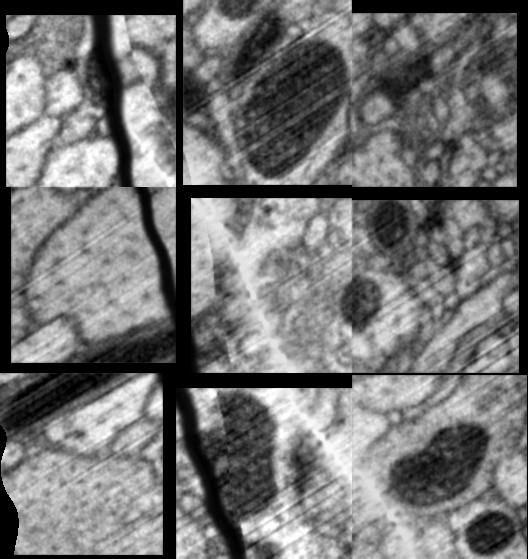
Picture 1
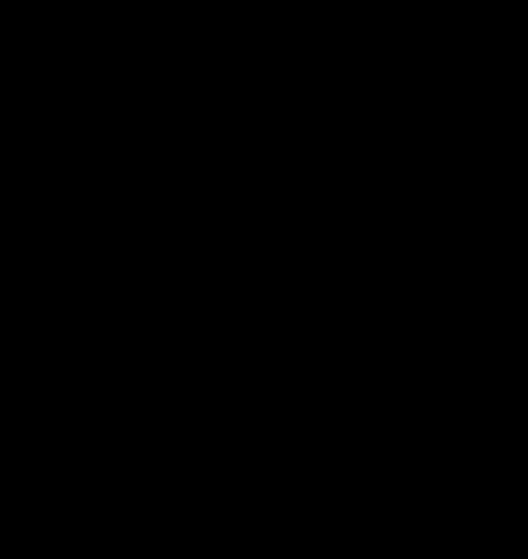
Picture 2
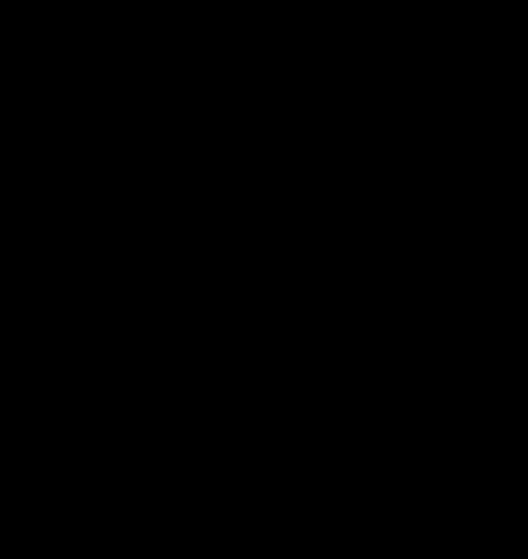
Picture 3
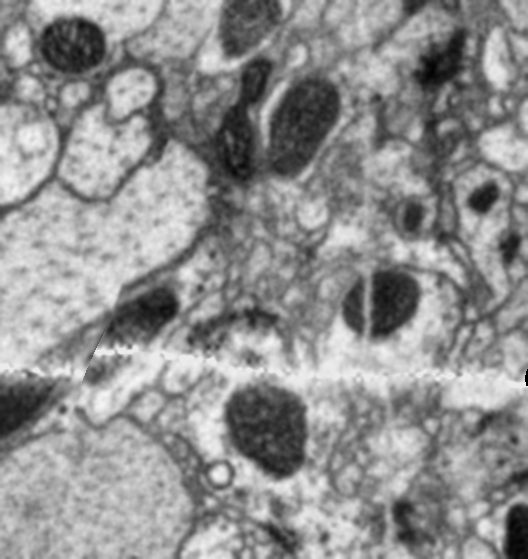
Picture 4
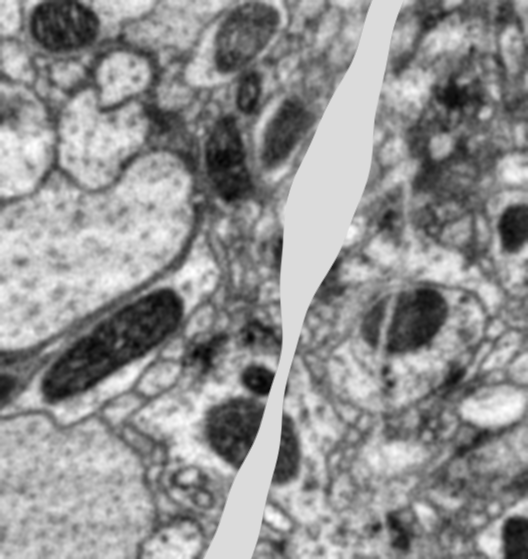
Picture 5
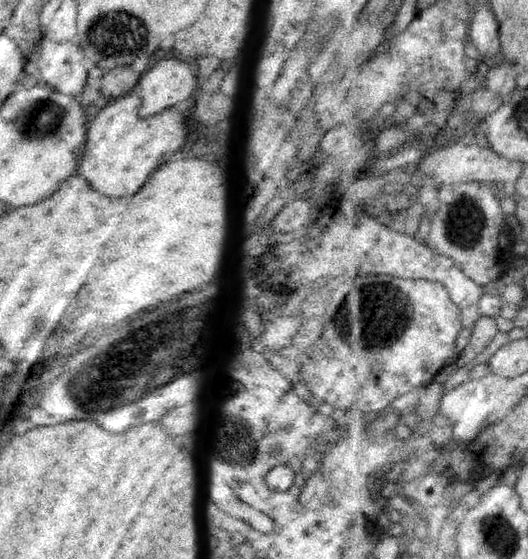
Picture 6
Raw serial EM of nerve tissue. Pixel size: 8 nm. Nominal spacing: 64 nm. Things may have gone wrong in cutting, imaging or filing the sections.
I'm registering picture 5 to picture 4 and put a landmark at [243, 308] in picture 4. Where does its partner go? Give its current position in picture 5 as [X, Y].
[238, 315]

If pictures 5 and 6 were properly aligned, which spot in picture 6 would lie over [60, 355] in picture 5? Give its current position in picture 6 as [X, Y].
[92, 361]

